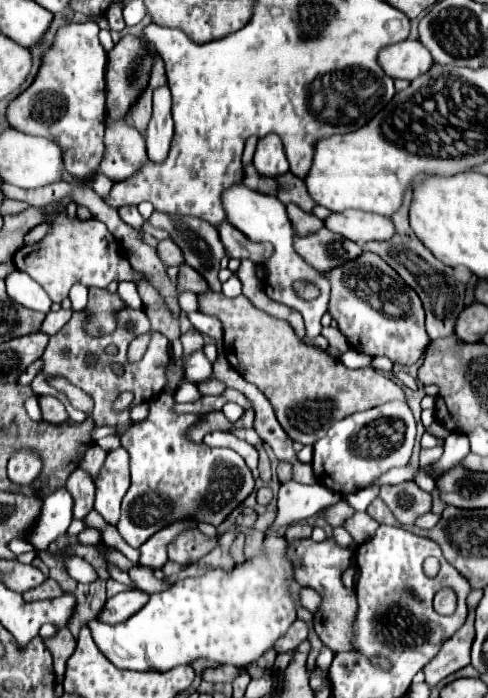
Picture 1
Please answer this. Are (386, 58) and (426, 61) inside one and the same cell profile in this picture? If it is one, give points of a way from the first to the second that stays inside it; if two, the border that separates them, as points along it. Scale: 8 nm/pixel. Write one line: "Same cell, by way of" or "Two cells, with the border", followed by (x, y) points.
Same cell, by way of (404, 50)

